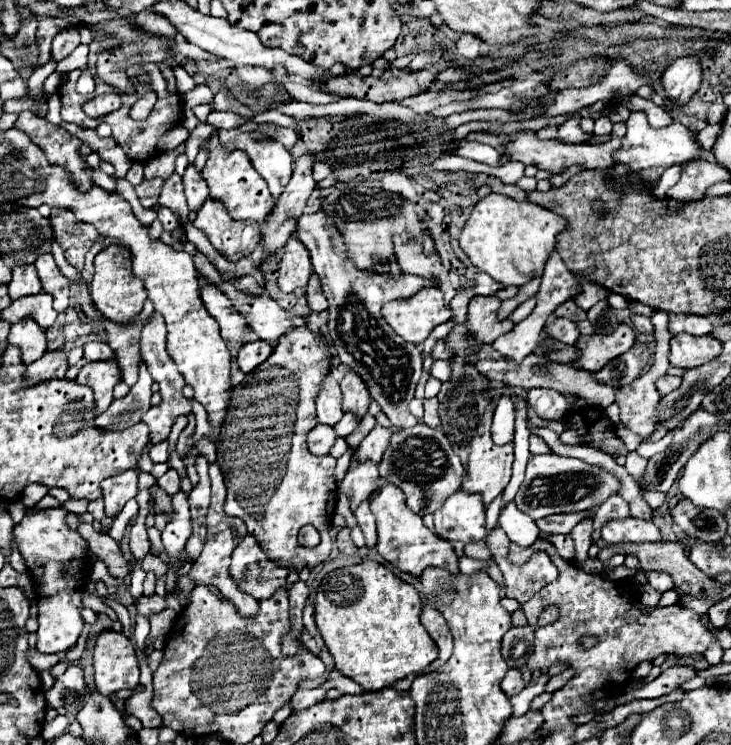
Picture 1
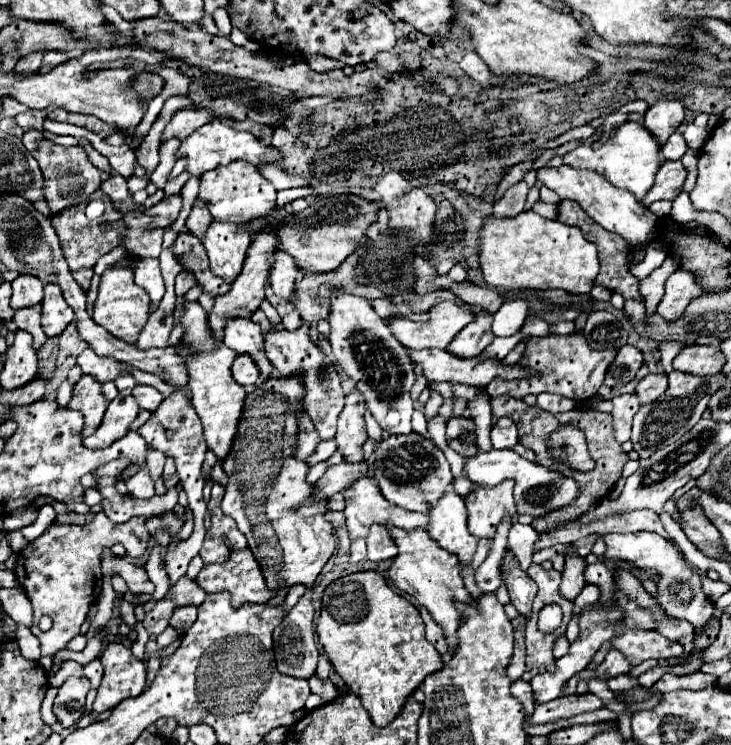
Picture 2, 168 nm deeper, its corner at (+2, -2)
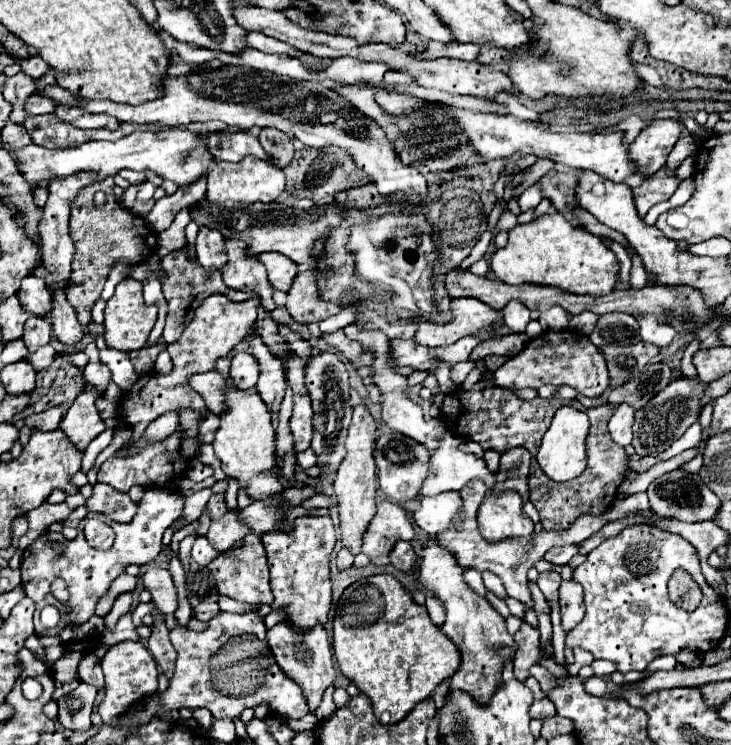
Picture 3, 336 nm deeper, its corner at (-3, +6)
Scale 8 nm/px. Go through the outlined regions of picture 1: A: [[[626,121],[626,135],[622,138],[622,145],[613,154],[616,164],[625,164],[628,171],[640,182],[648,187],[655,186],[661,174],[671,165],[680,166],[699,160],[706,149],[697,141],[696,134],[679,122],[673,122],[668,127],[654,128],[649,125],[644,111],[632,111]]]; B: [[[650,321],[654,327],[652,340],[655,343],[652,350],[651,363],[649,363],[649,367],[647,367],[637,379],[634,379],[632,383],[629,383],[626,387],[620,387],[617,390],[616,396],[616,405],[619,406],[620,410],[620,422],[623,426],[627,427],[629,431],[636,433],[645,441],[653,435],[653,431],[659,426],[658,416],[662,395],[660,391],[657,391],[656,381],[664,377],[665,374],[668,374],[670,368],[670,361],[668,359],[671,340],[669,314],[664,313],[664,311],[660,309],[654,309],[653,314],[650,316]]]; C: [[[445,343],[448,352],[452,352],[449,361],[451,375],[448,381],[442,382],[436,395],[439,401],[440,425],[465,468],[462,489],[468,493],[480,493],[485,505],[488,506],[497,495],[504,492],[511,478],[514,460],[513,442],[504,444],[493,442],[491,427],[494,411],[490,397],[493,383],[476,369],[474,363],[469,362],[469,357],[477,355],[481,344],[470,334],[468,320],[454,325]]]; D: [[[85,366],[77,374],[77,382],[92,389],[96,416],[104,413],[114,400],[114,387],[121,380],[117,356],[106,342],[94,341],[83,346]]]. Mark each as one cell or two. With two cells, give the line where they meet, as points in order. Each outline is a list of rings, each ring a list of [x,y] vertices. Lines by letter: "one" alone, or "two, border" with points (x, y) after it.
A: one
B: one
C: one
D: two, border (114, 356), (100, 359), (86, 362)

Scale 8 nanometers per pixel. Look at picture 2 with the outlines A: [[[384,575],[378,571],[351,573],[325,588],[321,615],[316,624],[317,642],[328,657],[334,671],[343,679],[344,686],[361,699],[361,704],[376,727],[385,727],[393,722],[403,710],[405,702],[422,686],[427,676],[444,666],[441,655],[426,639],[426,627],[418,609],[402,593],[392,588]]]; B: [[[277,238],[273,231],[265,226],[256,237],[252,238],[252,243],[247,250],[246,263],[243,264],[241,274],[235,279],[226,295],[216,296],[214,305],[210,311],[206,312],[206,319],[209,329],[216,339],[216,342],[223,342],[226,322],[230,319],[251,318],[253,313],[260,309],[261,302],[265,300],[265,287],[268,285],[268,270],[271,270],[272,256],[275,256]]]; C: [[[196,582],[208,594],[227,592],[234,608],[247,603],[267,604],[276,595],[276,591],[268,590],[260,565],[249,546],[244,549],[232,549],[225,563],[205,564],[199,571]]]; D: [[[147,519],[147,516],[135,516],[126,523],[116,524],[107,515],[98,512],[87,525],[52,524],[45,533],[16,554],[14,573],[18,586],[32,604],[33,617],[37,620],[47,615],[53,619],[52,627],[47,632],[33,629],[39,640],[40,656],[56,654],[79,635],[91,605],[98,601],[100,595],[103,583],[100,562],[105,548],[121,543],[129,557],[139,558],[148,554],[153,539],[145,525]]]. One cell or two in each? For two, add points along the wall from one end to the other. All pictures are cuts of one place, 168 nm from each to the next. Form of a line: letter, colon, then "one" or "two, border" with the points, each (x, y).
A: one
B: one
C: one
D: one

